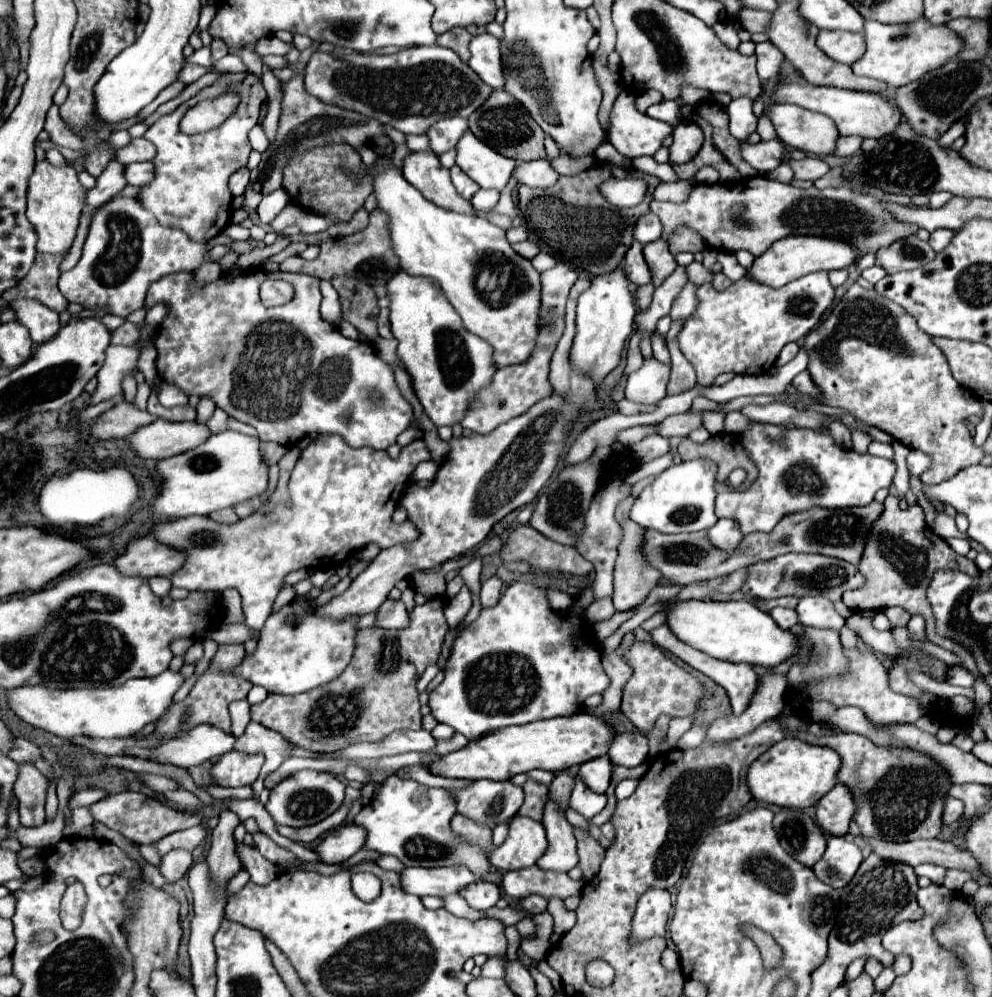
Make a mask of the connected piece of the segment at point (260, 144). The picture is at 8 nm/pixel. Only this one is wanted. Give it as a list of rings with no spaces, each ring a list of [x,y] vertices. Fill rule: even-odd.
[[[258,124],[258,126],[254,126],[252,130],[250,130],[250,146],[252,146],[252,150],[256,150],[256,152],[264,152],[266,148],[268,148],[268,138],[266,138],[266,134],[264,134],[264,128]]]

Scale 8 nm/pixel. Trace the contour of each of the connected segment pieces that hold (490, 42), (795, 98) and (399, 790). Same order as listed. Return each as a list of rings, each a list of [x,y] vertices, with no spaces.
[[[484,32],[470,42],[470,68],[492,88],[504,86],[504,72],[500,60],[500,42],[496,36]]]
[[[790,62],[782,64],[782,86],[778,88],[774,102],[788,102],[788,104],[798,104],[802,108],[814,110],[814,112],[822,112],[826,116],[830,116],[840,132],[840,136],[862,136],[862,138],[882,138],[892,134],[892,130],[896,130],[896,126],[900,124],[902,112],[892,96],[892,90],[888,90],[886,94],[878,94],[878,92],[856,92],[856,90],[840,90],[834,86],[814,86],[810,82],[806,82],[800,74],[794,74],[794,66]]]
[[[392,774],[380,784],[374,802],[366,804],[354,818],[354,822],[368,830],[366,838],[368,850],[396,856],[406,866],[436,868],[436,866],[460,864],[472,870],[478,876],[478,880],[484,880],[490,870],[488,854],[484,854],[476,846],[468,846],[456,834],[452,834],[450,820],[454,814],[456,814],[456,802],[448,790],[428,788],[416,780]]]

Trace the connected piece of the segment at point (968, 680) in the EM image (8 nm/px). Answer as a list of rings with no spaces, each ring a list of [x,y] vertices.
[[[952,668],[948,670],[948,678],[946,678],[948,684],[954,684],[954,686],[964,686],[964,688],[972,688],[974,686],[974,676],[970,672],[952,672]]]

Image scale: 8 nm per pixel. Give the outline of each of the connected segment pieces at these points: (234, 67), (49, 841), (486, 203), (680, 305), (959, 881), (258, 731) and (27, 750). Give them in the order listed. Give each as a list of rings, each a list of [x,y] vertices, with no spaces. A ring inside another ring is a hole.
[[[227,54],[214,63],[213,71],[217,72],[247,72],[247,68],[238,56]]]
[[[58,811],[52,822],[44,822],[42,826],[36,826],[36,828],[18,826],[16,840],[20,840],[24,846],[48,848],[62,838],[62,826],[65,826],[64,814]]]
[[[480,188],[474,196],[472,196],[472,206],[476,208],[476,210],[482,210],[482,212],[488,212],[490,208],[494,208],[496,206],[496,202],[498,202],[498,192],[496,190],[484,190],[484,188]]]
[[[688,282],[684,286],[684,290],[680,292],[680,296],[676,298],[674,306],[672,306],[672,320],[678,320],[678,322],[686,322],[688,316],[692,316],[692,312],[696,310],[698,302],[696,302],[696,286],[692,282]]]
[[[948,870],[946,880],[944,880],[944,886],[946,888],[952,888],[952,890],[960,890],[966,880],[972,880],[972,874],[968,874],[964,870]]]
[[[250,722],[246,732],[236,740],[236,748],[238,752],[248,752],[248,754],[256,754],[262,752],[266,756],[266,762],[262,766],[260,778],[252,784],[254,790],[254,800],[260,800],[260,792],[264,790],[264,778],[272,772],[276,772],[280,768],[280,764],[284,760],[288,760],[292,754],[288,754],[288,750],[294,750],[294,746],[282,736],[276,734],[276,730],[268,730],[262,724]]]
[[[14,738],[14,744],[12,744],[12,750],[8,750],[8,756],[14,760],[14,762],[36,762],[40,758],[40,748],[24,738]]]

